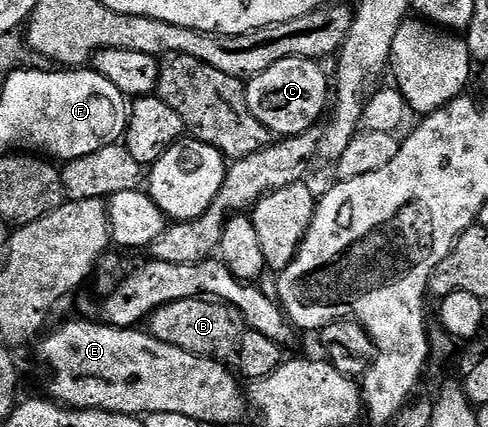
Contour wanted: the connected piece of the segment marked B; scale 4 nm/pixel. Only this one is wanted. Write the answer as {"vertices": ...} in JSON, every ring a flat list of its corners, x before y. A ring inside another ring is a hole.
{"vertices":[[201,298,170,302,157,308,146,320,146,330,154,338,166,342,170,346,178,346,178,350,186,350,190,354,200,356,203,360,228,362,237,355,240,337,246,331,246,325,240,318,240,312,219,300]]}

